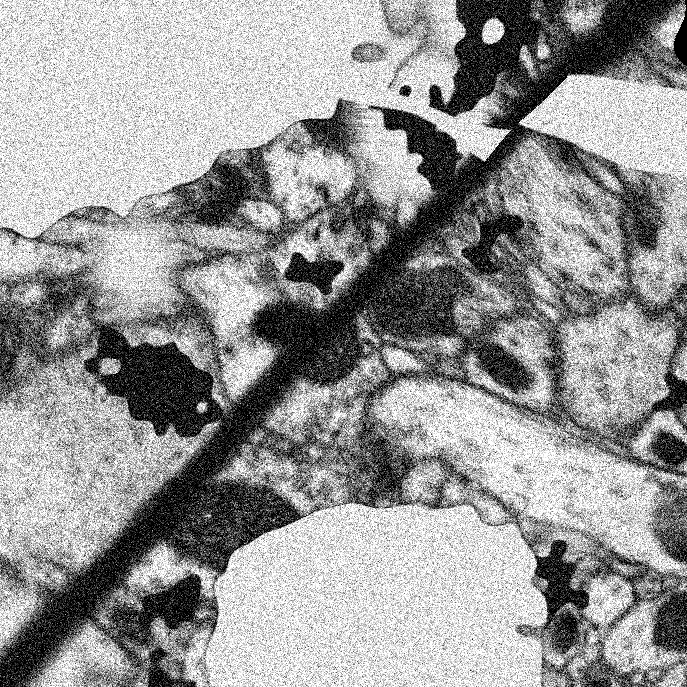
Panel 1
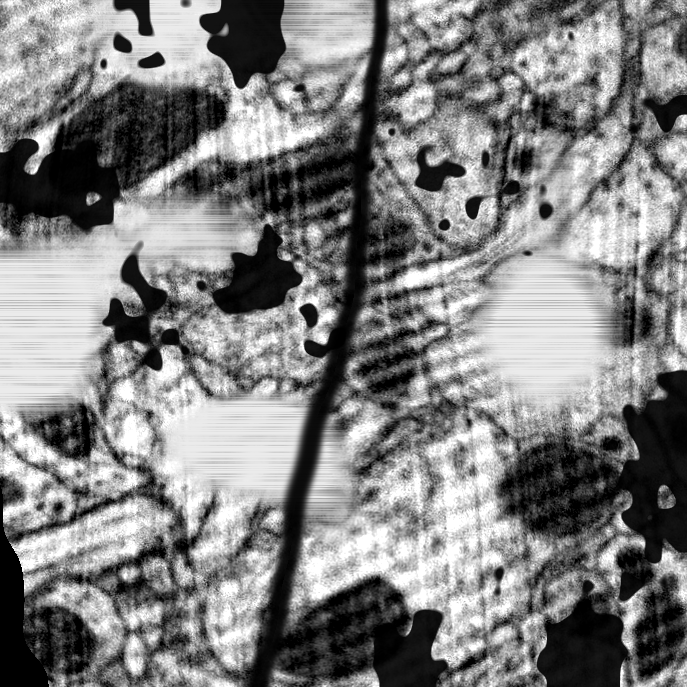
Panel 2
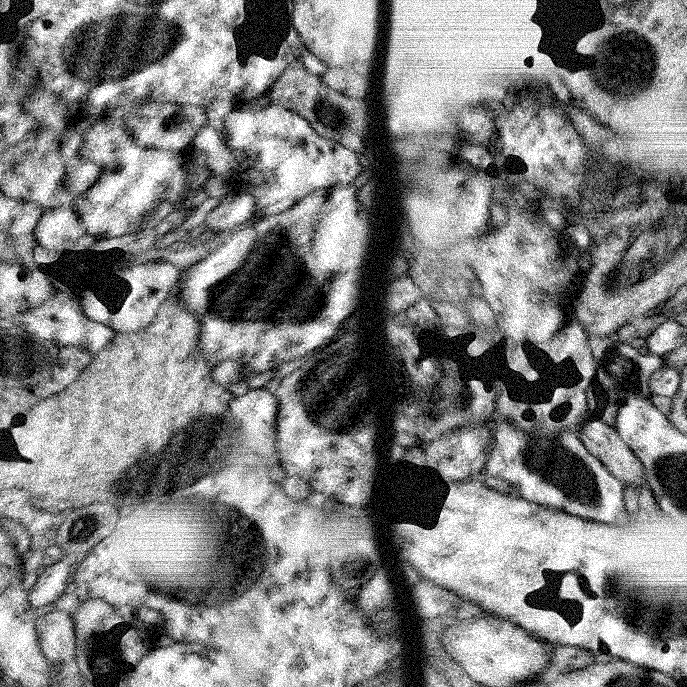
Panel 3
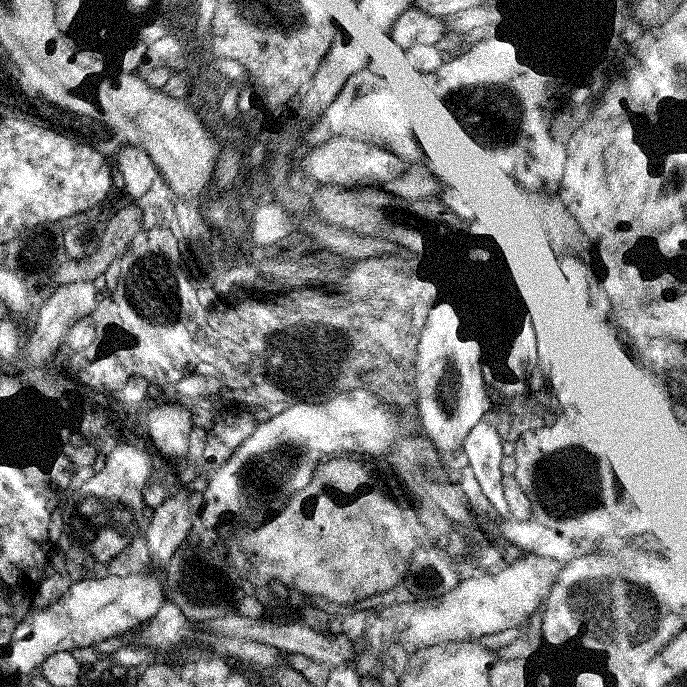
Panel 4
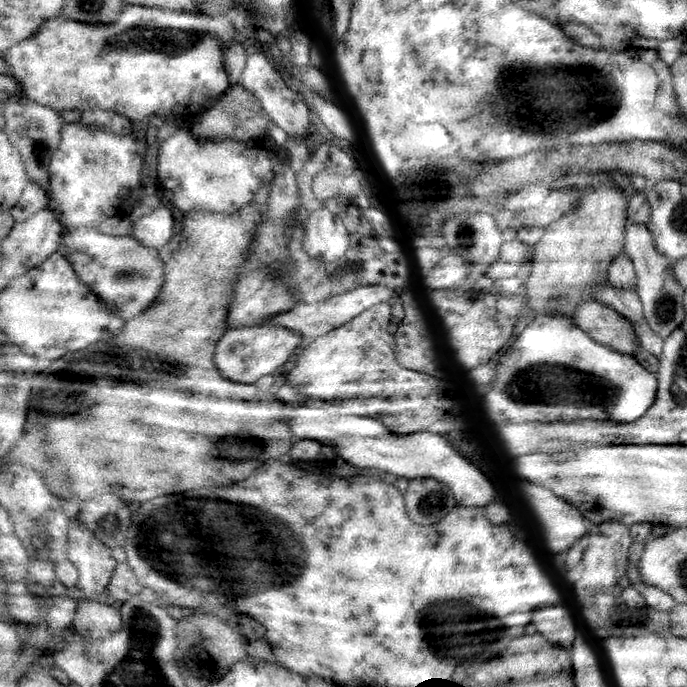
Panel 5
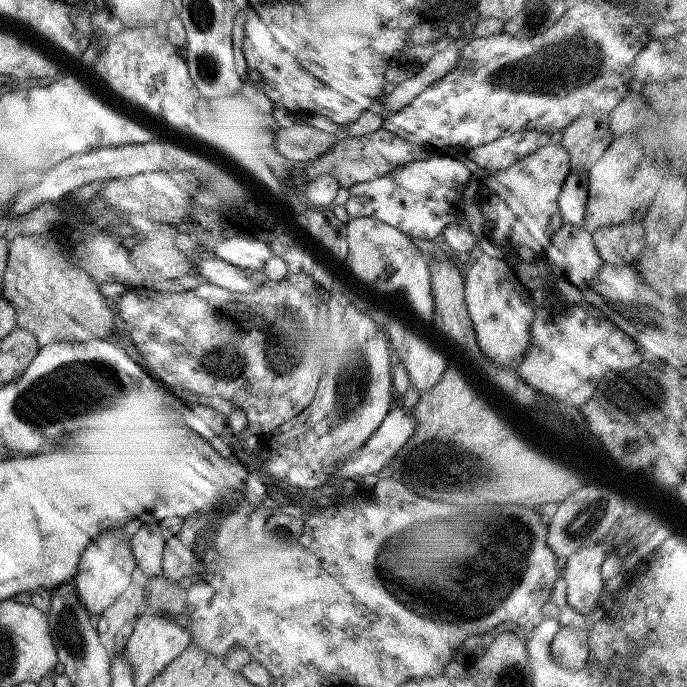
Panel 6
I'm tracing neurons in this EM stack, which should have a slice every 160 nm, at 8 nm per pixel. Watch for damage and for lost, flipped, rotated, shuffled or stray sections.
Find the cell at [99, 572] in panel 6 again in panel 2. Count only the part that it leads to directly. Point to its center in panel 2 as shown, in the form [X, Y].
[227, 524]

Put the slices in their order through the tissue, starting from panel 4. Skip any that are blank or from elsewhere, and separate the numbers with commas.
4, 2, 5, 6, 3, 1

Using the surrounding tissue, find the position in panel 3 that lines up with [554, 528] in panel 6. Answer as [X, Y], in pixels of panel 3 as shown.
[112, 526]

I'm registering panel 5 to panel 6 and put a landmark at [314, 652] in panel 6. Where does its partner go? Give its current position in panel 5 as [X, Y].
[390, 651]

